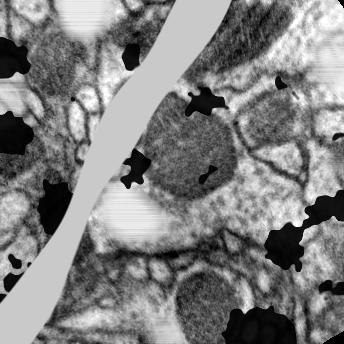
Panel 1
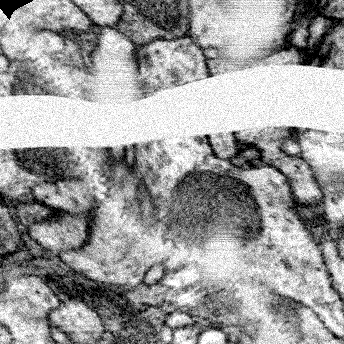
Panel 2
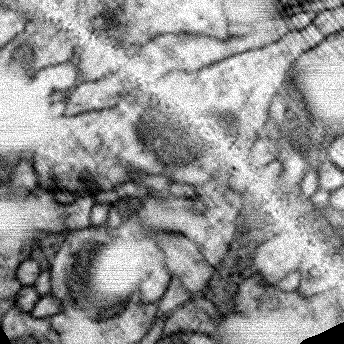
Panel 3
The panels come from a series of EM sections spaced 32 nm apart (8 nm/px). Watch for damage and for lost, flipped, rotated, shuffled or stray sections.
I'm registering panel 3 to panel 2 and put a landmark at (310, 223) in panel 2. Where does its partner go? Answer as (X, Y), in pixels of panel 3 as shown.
(227, 60)

